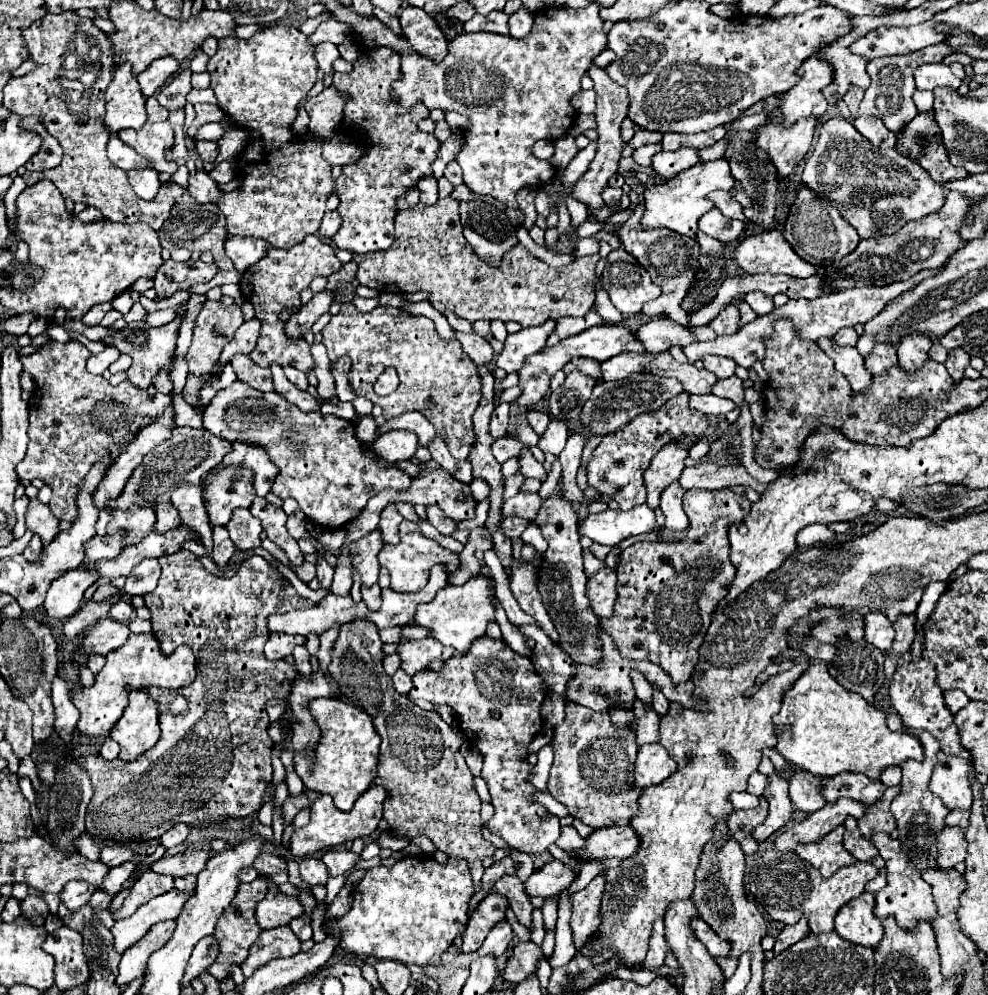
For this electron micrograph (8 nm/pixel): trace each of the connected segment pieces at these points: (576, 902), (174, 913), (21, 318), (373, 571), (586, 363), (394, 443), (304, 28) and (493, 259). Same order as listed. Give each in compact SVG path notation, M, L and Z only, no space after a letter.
M598 875L590 881L590 885L578 893L572 895L572 935L574 935L574 945L580 949L586 939L598 931L598 909L600 909L600 897L604 891L606 877Z
M172 889L164 895L150 899L148 903L140 905L132 917L116 921L114 927L110 929L114 935L114 949L118 953L124 953L128 947L132 947L136 941L140 941L140 937L146 935L146 931L154 923L160 923L166 919L176 919L188 897L190 895L184 895L178 889Z
M32 313L16 315L16 317L10 317L4 321L4 329L6 329L6 333L12 333L12 335L24 335L32 321L34 321Z
M372 531L370 535L358 539L350 551L352 551L352 563L354 567L358 569L360 573L360 579L362 579L362 587L370 587L378 581L378 571L380 571L380 565L378 565L378 551L384 547L382 539L380 539L380 531Z
M572 359L570 363L564 365L564 373L572 373L572 371L580 371L588 377L594 377L596 381L602 381L600 363L594 361L594 359Z
M386 431L374 441L374 451L378 457L382 457L388 463L410 459L416 453L418 437L412 431Z
M322 11L320 15L316 15L316 17L312 17L312 19L306 19L306 21L300 25L300 31L302 31L304 35L310 35L320 23L324 23L324 21L328 21L328 19L334 19L334 17L330 17L330 13L326 13L326 11Z
M462 201L460 219L466 241L490 267L498 267L504 253L514 249L518 243L516 227L510 223L506 213L498 211L494 205L482 201Z

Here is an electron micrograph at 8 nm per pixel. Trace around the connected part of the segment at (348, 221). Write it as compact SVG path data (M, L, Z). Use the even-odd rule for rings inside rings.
M386 47L366 49L352 65L352 73L334 73L332 85L346 99L342 127L362 141L364 153L356 163L344 165L342 175L336 179L334 193L340 199L336 211L342 217L342 225L332 241L338 249L372 253L392 245L394 215L398 211L396 199L416 187L422 177L432 177L432 163L438 157L440 141L432 133L418 129L418 121L430 117L422 101L410 111L404 111L390 99L390 85L394 79L402 77L398 53Z

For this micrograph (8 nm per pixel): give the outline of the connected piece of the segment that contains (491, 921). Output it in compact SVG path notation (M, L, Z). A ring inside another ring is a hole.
M488 893L488 897L482 899L482 903L478 905L478 909L470 915L468 923L466 923L466 929L464 929L464 945L462 945L462 951L464 953L472 953L476 951L488 931L500 923L500 921L506 921L506 911L510 909L510 901L508 897L500 895L500 893Z

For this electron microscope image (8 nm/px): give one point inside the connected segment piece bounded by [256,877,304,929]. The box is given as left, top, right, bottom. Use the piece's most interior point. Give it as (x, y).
(276, 910)

